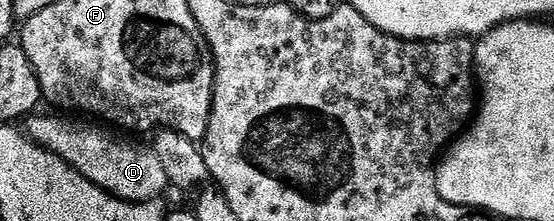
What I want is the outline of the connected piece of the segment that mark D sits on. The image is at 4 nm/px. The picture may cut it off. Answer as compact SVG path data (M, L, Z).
M35 114L26 121L26 135L31 137L34 144L39 144L42 148L48 148L53 154L57 154L73 170L77 170L89 182L96 184L101 190L105 190L111 196L119 200L128 200L131 204L146 204L158 201L159 195L163 191L168 191L169 185L165 166L161 166L161 158L150 147L142 148L139 144L130 144L127 140L118 140L115 136L110 136L107 132L102 132L99 128L90 128L87 124L74 124L74 119L63 114L51 114L55 116L39 116Z

